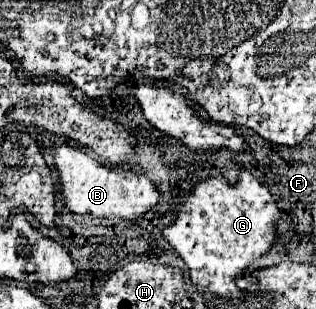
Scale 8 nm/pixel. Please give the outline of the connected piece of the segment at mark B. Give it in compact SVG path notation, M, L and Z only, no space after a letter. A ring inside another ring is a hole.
M68 144L60 146L54 154L56 170L62 184L62 202L68 212L80 216L108 218L108 220L140 220L158 202L156 186L134 170L112 170L94 162L80 148Z

